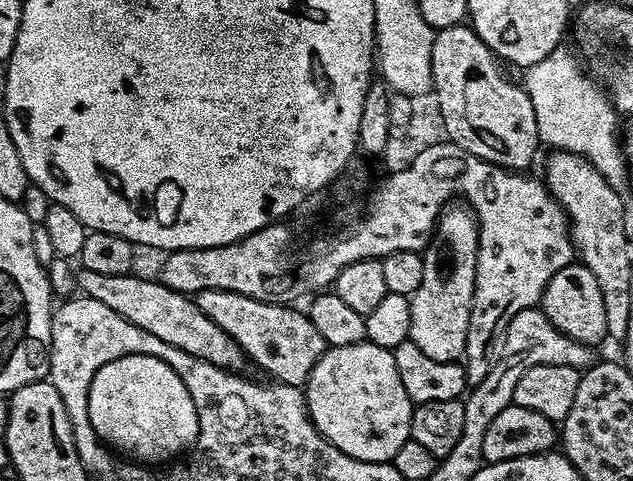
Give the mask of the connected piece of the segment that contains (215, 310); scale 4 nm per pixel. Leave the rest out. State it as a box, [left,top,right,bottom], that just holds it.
[195,290,326,386]

